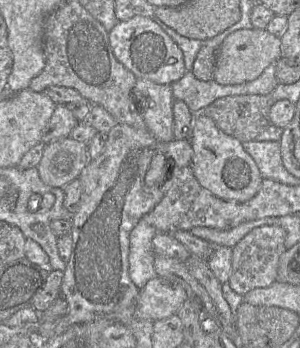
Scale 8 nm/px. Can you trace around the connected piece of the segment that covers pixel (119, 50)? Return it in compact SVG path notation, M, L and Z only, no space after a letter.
M134 16L126 21L118 21L109 32L109 41L116 59L136 78L171 85L186 72L181 49L161 28L156 18Z

